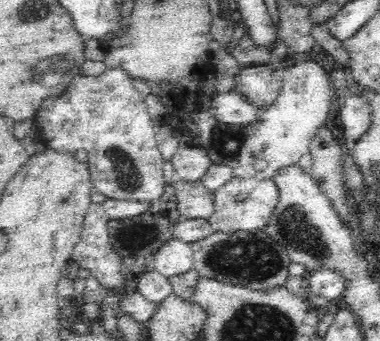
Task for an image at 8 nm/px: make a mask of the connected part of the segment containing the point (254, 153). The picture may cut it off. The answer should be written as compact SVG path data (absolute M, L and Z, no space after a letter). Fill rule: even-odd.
M314 60L299 61L291 66L284 67L284 79L278 98L270 106L263 108L255 120L243 126L225 124L217 120L211 113L198 111L193 121L199 125L199 141L196 146L203 147L209 155L210 161L219 166L228 166L234 178L240 182L242 190L246 193L249 188L273 180L277 174L298 164L303 154L310 152L310 142L315 131L325 123L333 98L330 89L330 79L327 71Z

